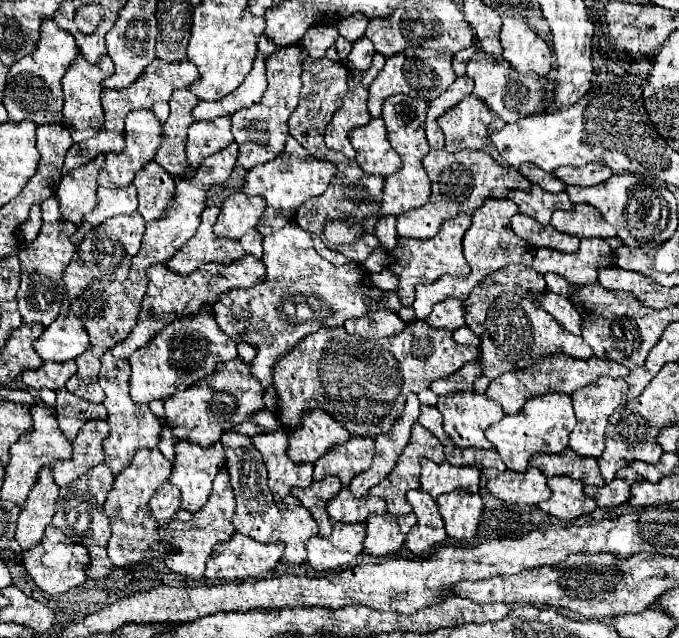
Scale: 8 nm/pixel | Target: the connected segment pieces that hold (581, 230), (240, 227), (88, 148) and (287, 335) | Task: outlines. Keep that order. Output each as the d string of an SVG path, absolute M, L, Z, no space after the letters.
M578 204L568 212L554 212L550 226L558 232L578 236L578 238L604 238L610 240L616 236L616 230L586 204Z
M234 192L222 204L218 224L214 224L214 234L218 238L240 240L248 230L256 228L262 212L264 212L264 200L260 200L260 196L248 198L242 196L242 192Z
M154 60L144 70L144 76L140 76L140 80L136 80L136 84L132 84L132 88L104 90L102 92L102 108L104 108L104 114L106 114L106 128L104 128L104 132L98 132L96 136L88 138L88 140L84 140L80 144L72 144L72 148L66 154L62 176L66 176L70 170L74 170L74 168L78 168L78 166L94 160L98 154L122 152L124 150L124 120L126 120L128 112L132 112L132 110L148 110L158 100L168 102L172 98L174 90L188 88L198 78L200 78L200 72L190 62L184 62L184 64L164 64L162 60Z
M294 222L264 238L262 262L266 266L266 278L252 288L224 292L216 302L214 316L226 336L234 342L246 342L256 348L250 372L262 388L268 390L272 386L272 370L276 362L282 354L290 352L298 340L320 328L338 328L348 318L368 314L364 300L368 300L368 296L380 300L384 290L376 288L366 270L358 264L350 262L344 266L332 266L318 256L312 240L304 240L304 230Z

